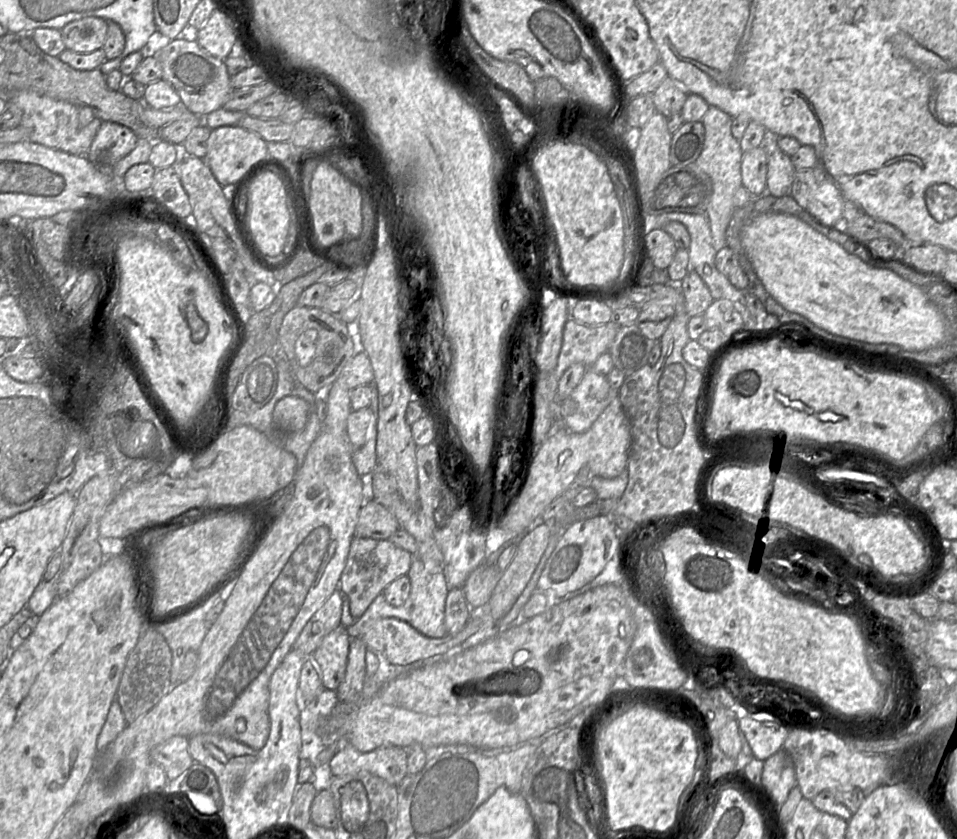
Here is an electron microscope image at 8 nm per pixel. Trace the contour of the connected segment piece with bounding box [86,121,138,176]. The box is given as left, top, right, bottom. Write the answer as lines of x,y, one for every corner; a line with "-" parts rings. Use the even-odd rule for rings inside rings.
102,121
86,157
99,172
112,176
115,164
135,148
137,138
128,127

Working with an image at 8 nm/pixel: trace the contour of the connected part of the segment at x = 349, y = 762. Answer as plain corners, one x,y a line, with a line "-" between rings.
348,744
332,756
328,767
333,777
369,772
398,786
407,775
407,755
406,748
397,746
362,753

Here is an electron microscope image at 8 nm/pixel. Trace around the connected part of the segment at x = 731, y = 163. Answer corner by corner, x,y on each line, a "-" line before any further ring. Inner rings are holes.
709,106
701,122
705,129
704,145
701,154
693,164
706,173
712,182
712,195
706,215
710,223
713,246
718,252
726,246
726,231
735,209
734,194
742,186
741,161
744,152
740,141
732,135
732,117
729,114
716,106

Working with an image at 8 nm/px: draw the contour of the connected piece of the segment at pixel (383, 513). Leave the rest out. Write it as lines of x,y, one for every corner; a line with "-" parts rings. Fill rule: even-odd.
375,500
365,501
359,512
354,536
388,539
399,528
395,516
383,505

